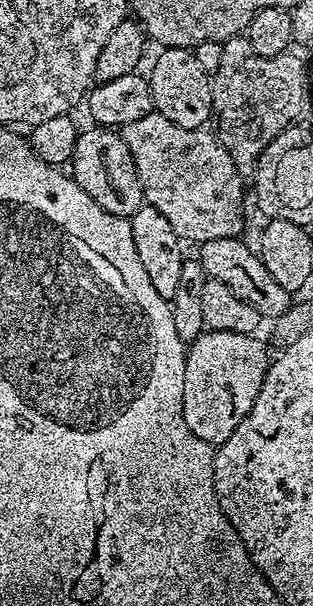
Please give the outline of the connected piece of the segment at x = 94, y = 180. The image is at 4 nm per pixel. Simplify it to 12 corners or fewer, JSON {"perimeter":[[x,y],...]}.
{"perimeter":[[110,127],[83,128],[72,176],[104,211],[144,204],[128,143]]}

